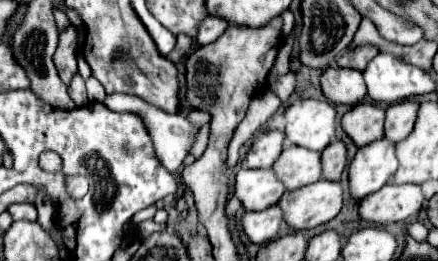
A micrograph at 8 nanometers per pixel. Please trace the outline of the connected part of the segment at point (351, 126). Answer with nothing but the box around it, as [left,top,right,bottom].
[341,103,385,147]

